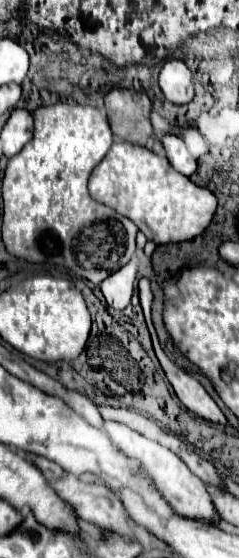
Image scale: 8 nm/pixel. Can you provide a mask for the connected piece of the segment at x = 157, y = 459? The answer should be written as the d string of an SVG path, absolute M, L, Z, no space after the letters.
M105 422L103 430L109 434L109 438L119 446L121 452L125 452L127 456L133 456L137 460L141 460L143 464L143 470L147 476L151 476L155 480L155 484L159 486L159 490L163 492L163 496L167 498L167 502L171 502L173 510L181 516L187 516L187 518L197 518L197 520L207 520L211 524L217 524L221 520L221 516L217 514L217 508L213 506L213 498L211 494L207 492L207 486L203 484L203 480L199 480L185 464L183 460L173 454L169 448L141 436L139 432L131 430L129 426L125 424L119 424L119 422Z

